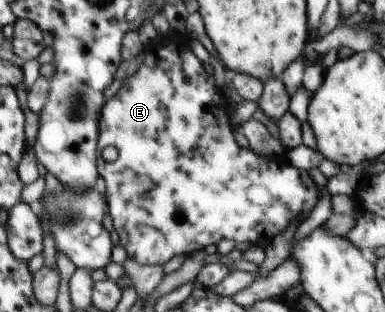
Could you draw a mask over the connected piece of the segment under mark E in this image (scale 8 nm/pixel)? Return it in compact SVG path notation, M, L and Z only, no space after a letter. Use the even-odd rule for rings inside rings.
M154 38L148 44L144 44L141 53L144 53L146 59L144 59L142 65L138 70L133 73L132 75L128 75L126 79L123 79L122 85L120 85L120 90L117 94L114 95L111 99L109 99L102 111L101 117L99 121L99 136L97 141L97 169L102 179L104 179L106 183L106 197L107 197L107 205L108 205L108 213L110 213L113 219L113 227L117 231L119 235L119 244L126 249L127 257L130 259L134 259L136 263L140 263L140 265L161 265L163 266L167 261L170 261L172 257L175 255L185 255L194 253L198 250L204 250L205 247L210 245L217 245L220 239L230 239L236 241L236 243L249 243L249 244L257 244L261 247L267 246L279 233L282 233L292 221L304 221L304 219L308 219L308 215L312 213L312 209L316 207L316 203L318 203L318 199L320 199L320 191L318 191L318 187L316 187L316 183L314 183L313 179L309 176L309 173L304 170L296 169L296 167L292 166L290 163L287 162L285 159L278 159L276 161L264 159L264 157L260 157L256 155L256 152L253 152L249 147L248 148L241 148L235 140L234 129L232 127L231 119L228 114L228 110L232 107L231 102L229 99L223 94L218 91L216 87L214 76L210 75L205 69L204 64L194 56L192 50L186 47L186 44L182 44L182 49L180 49L180 45L163 45L160 39ZM105 147L116 147L118 149L118 158L114 162L105 161L102 157L102 151L104 151Z

